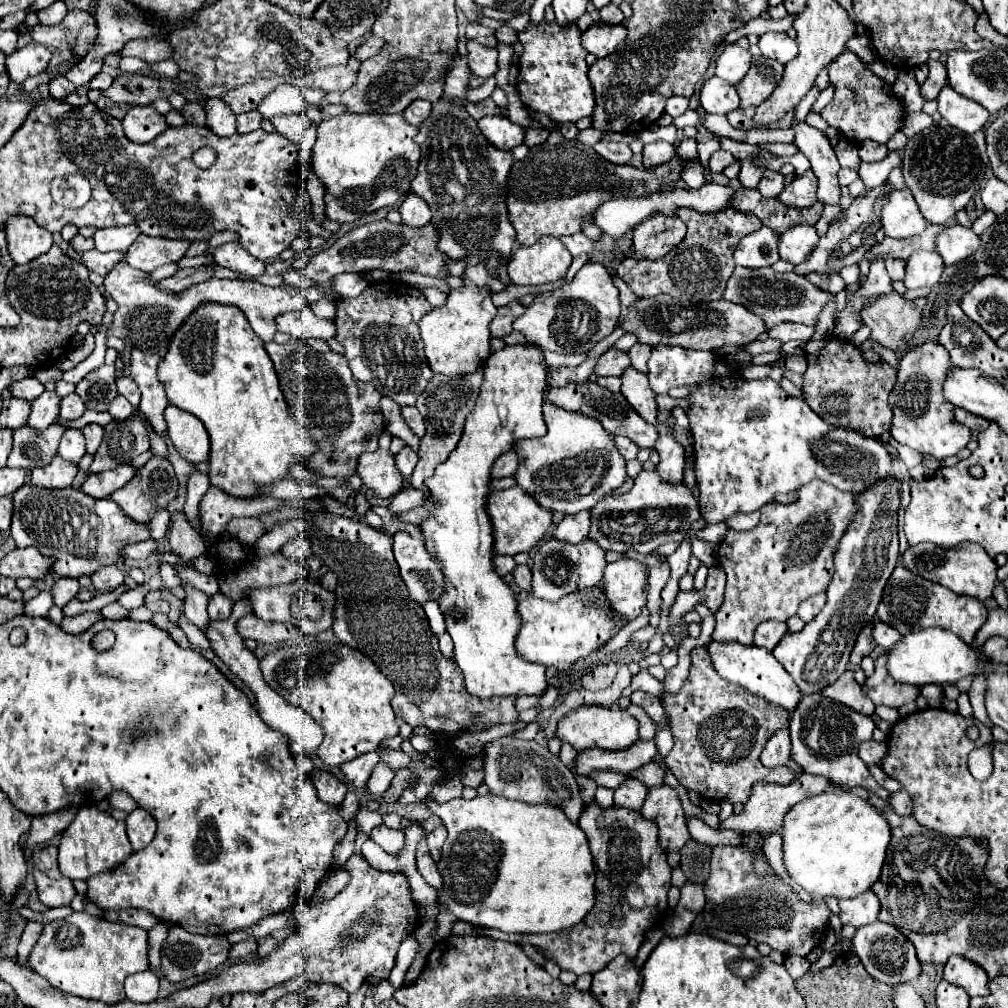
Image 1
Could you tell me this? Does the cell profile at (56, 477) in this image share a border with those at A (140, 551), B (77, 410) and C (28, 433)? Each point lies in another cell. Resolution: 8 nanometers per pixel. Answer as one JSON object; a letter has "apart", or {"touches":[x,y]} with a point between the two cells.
{"A":"apart","B":"apart","C":{"touches":[46,465]}}

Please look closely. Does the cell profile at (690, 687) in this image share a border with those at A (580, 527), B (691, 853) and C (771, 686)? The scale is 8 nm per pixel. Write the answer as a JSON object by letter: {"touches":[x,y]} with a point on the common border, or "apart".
{"A":"apart","B":"apart","C":{"touches":[739,685]}}

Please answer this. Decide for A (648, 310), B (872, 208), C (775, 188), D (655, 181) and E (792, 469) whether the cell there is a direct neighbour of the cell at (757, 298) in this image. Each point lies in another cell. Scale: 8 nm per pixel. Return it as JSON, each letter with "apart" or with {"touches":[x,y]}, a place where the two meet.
{"A":{"touches":[748,310]},"B":{"touches":[800,274]},"C":"apart","D":"apart","E":"apart"}

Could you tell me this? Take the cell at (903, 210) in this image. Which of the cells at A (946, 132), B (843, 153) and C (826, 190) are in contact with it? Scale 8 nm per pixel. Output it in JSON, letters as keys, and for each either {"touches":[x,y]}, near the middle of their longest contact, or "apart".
{"A":{"touches":[917,205]},"B":"apart","C":"apart"}

